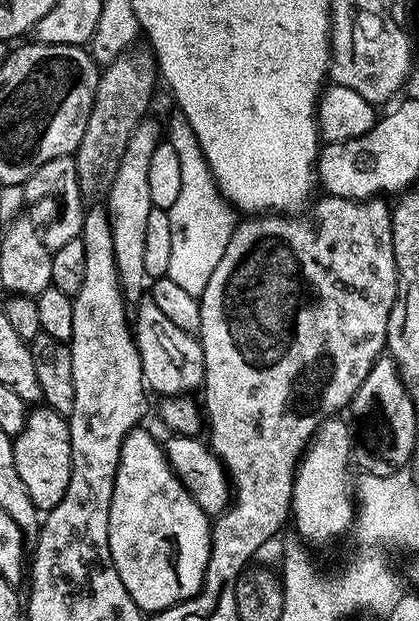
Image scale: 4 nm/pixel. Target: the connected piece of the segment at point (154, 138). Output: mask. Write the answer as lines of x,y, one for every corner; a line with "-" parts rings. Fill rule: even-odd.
146,118
137,125
131,134
131,142
127,142
127,150
123,154
123,162
119,162
119,170
115,174
115,182
107,193
107,211
111,238
115,246
115,262
121,283
121,291
126,301
136,302
146,295
150,276
143,266
143,241
147,235
147,214
151,214
151,186
147,182
147,169
151,167
151,154
155,154
155,146
162,143
163,128
152,118

